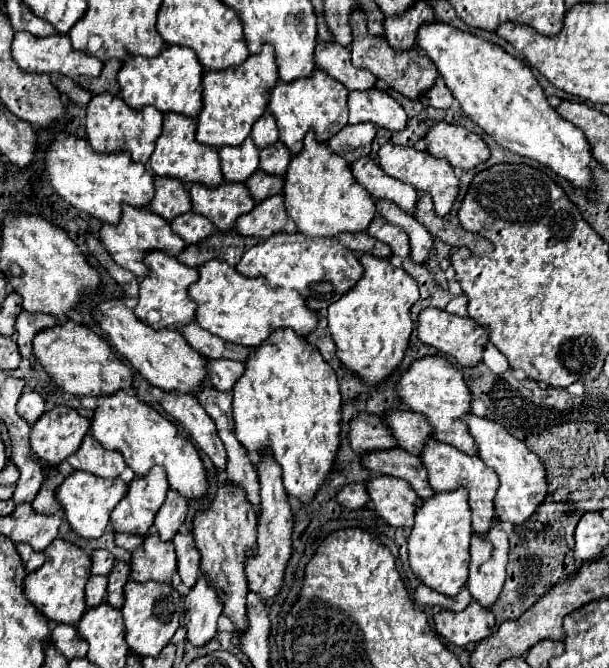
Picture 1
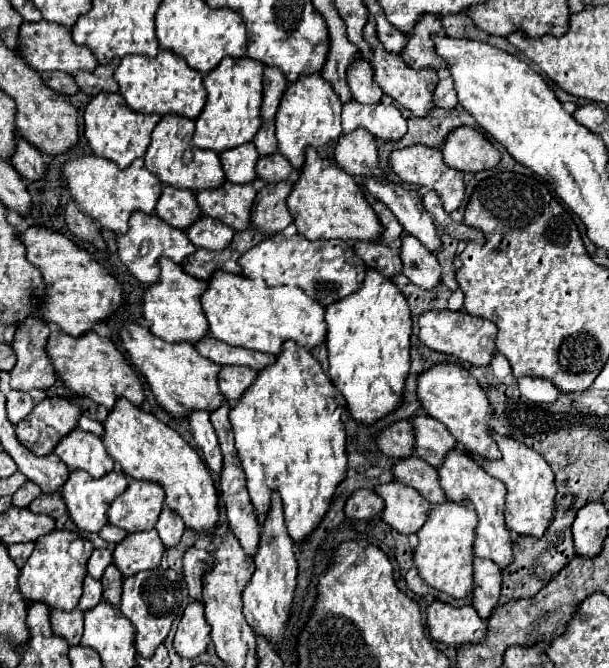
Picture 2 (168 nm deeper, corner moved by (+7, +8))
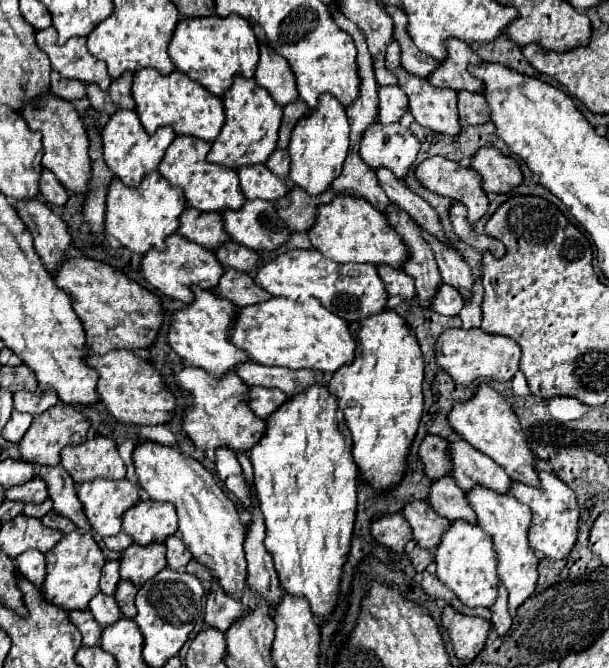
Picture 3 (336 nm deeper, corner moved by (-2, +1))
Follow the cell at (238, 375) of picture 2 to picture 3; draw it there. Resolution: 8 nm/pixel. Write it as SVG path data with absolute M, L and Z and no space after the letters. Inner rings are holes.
M248 387L248 399L250 399L248 405L254 411L254 415L264 419L270 415L270 411L276 411L288 399L288 395L284 391L278 391L278 389Z

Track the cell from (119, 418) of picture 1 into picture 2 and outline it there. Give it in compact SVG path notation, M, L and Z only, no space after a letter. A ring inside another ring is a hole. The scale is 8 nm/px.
M125 398L117 400L103 426L103 444L109 456L123 466L123 472L129 478L159 484L165 490L165 506L177 512L185 526L195 530L197 534L211 534L211 530L217 528L219 496L213 478L199 454L173 428L157 420L153 414L145 414Z

